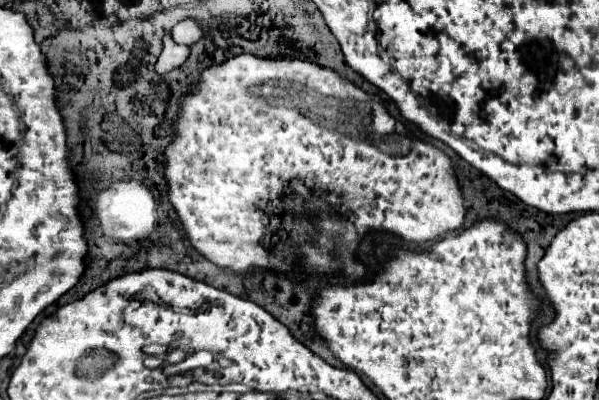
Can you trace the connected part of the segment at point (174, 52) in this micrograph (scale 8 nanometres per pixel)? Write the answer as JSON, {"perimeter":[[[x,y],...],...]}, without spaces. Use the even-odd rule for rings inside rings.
{"perimeter":[[[167,33],[167,35],[163,37],[163,51],[161,51],[159,59],[157,59],[155,71],[157,71],[159,75],[169,73],[169,71],[173,71],[173,69],[181,67],[181,65],[187,61],[187,57],[189,57],[189,55],[191,55],[191,47],[175,45],[173,37]]]}

